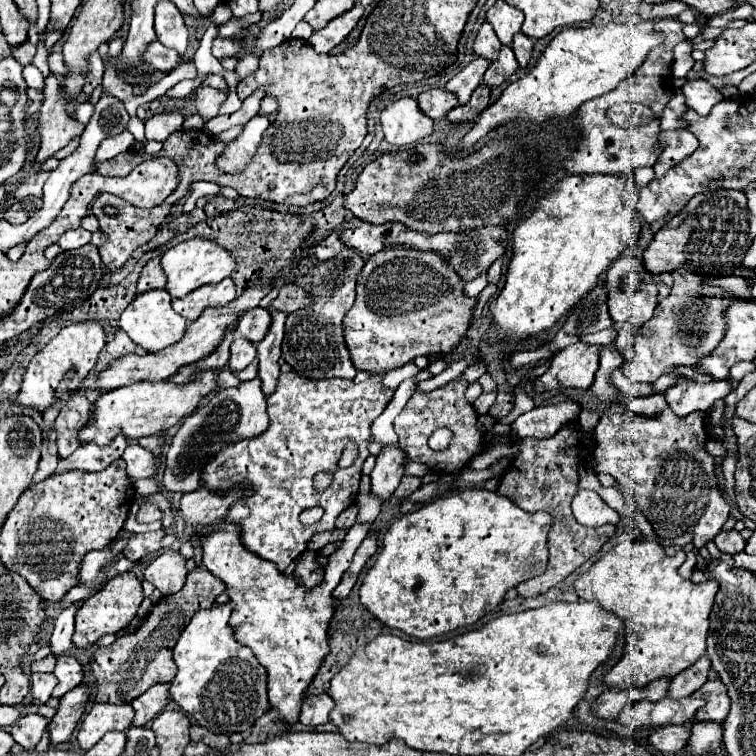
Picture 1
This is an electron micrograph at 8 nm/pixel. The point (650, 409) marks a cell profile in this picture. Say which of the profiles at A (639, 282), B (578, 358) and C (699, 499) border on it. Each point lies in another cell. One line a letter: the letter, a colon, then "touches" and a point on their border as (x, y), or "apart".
A: apart
B: apart
C: touches (643, 415)

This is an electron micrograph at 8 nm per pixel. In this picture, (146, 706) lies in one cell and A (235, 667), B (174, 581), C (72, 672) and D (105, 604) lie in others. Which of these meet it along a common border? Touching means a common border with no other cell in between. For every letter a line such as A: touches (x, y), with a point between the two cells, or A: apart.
A: touches (169, 691)
B: apart
C: apart
D: apart

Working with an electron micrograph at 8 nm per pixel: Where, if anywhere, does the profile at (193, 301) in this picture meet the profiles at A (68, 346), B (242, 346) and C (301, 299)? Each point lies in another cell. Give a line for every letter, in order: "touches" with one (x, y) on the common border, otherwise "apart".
A: apart
B: apart
C: apart

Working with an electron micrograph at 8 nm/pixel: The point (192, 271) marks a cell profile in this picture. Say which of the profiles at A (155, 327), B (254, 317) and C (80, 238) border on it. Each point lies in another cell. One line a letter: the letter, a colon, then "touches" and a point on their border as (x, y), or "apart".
A: touches (168, 293)
B: apart
C: apart

